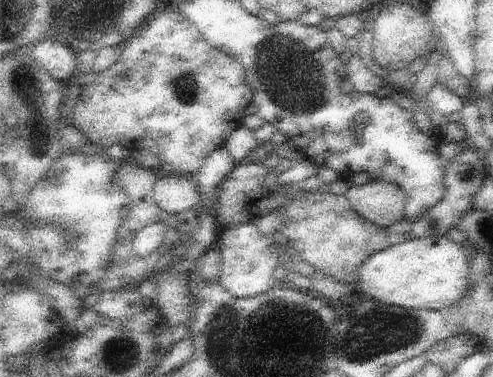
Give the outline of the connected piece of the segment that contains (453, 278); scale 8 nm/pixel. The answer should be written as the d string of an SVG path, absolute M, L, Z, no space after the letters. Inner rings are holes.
M446 237L410 238L373 254L360 266L356 282L352 285L355 294L381 305L409 309L439 311L456 304L471 287L472 260L466 257L466 246Z

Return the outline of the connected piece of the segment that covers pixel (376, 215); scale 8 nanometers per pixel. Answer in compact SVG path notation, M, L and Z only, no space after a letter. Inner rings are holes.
M373 180L345 193L351 207L368 222L388 228L405 218L404 191L396 183Z

